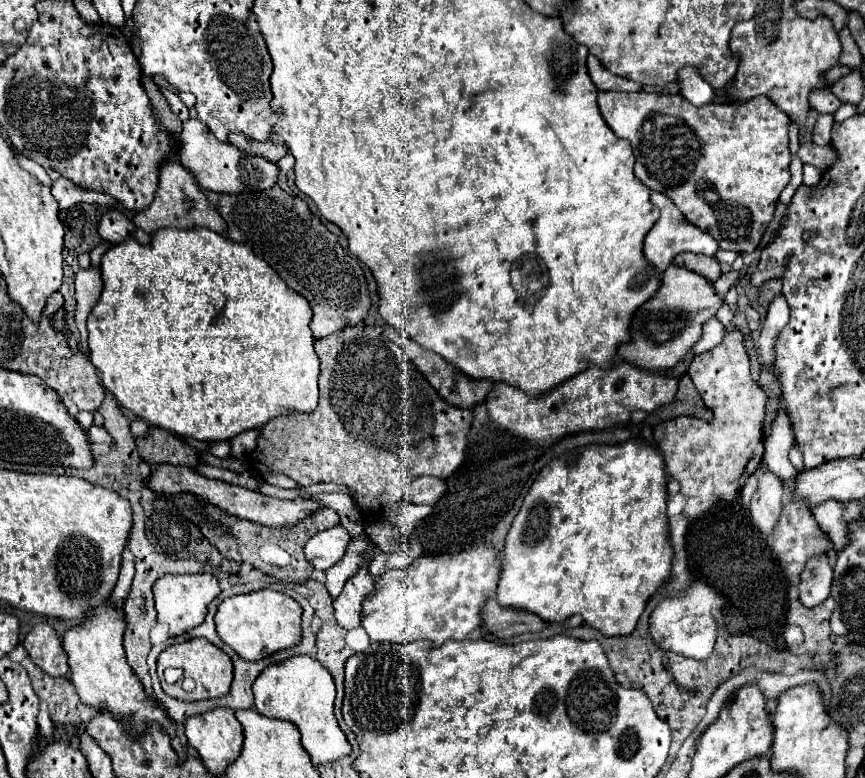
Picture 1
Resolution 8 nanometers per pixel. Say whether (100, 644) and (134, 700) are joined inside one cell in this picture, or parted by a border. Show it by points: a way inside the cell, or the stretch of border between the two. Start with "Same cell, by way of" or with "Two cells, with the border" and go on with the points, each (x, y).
Same cell, by way of (108, 683), (124, 692)

